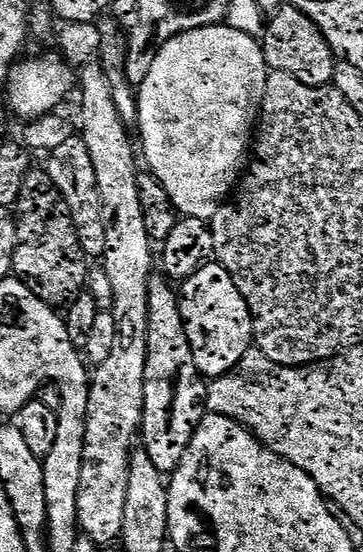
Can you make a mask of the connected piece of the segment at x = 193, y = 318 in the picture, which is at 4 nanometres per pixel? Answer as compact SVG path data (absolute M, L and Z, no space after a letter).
M219 274L199 292L199 297L191 304L191 312L186 313L187 337L193 350L193 362L200 377L223 376L231 372L243 360L243 355L253 348L253 321L247 303L243 301L241 290L230 276Z

